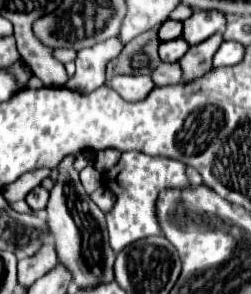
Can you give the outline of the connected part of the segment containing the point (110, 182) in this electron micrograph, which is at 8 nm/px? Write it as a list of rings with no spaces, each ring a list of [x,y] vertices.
[[[125,151],[119,159],[119,163],[103,173],[103,183],[117,195],[117,203],[111,213],[107,213],[107,225],[109,225],[109,237],[111,237],[111,247],[115,253],[119,253],[123,247],[129,243],[149,237],[149,235],[159,235],[159,223],[155,215],[155,199],[161,189],[167,187],[187,187],[189,179],[185,175],[185,165],[175,159],[167,157],[151,157],[139,151]]]

